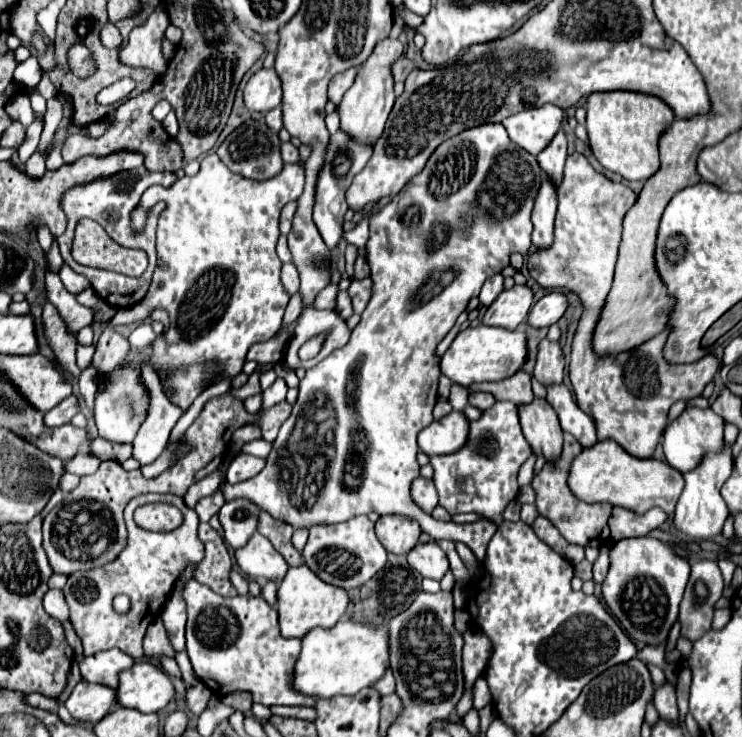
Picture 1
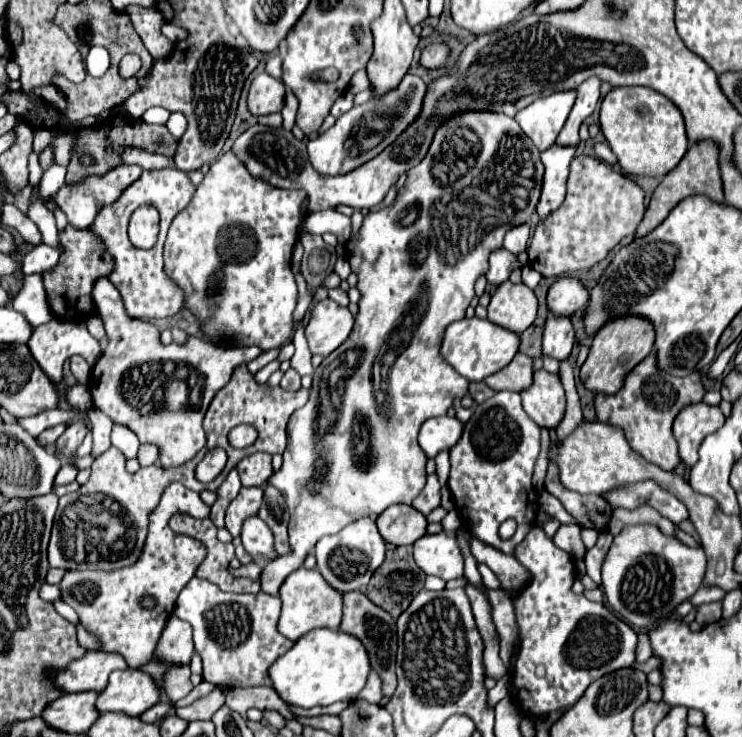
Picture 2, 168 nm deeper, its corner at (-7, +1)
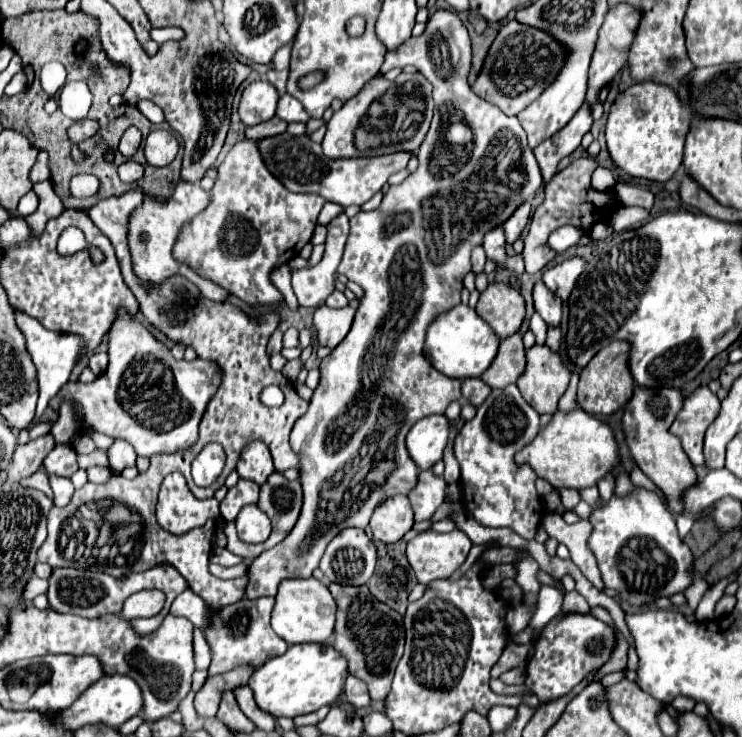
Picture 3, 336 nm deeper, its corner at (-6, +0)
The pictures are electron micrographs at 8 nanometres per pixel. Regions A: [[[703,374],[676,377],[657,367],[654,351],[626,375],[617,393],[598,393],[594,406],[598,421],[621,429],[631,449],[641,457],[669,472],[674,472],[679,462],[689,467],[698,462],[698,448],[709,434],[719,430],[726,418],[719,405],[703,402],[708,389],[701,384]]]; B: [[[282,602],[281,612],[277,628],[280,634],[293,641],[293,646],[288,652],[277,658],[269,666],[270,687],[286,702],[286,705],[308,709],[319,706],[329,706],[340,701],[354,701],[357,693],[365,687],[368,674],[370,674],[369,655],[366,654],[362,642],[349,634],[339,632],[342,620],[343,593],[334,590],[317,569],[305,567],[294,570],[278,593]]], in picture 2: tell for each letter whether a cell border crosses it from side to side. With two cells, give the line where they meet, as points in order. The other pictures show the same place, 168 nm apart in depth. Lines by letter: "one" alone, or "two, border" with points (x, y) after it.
A: two, border (701, 401), (689, 403), (671, 424), (677, 453), (682, 460)
B: two, border (337, 629), (325, 627), (311, 629), (303, 633), (294, 643)

